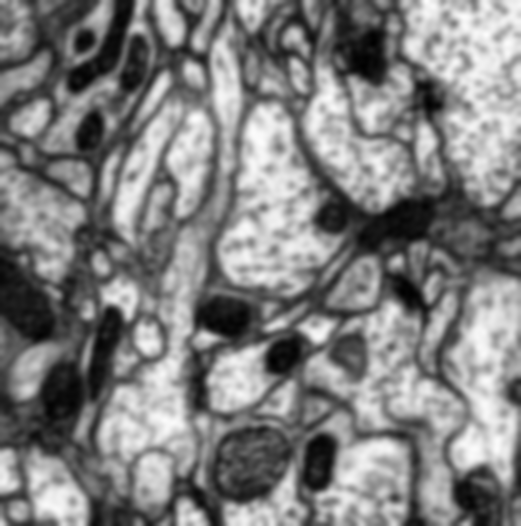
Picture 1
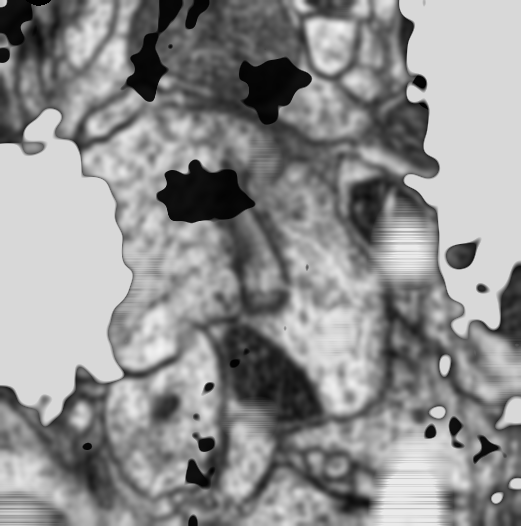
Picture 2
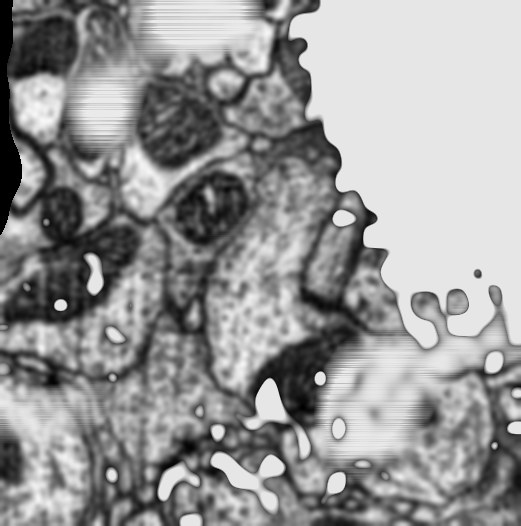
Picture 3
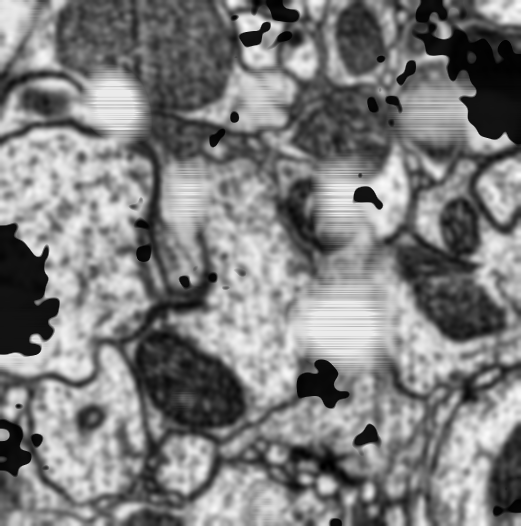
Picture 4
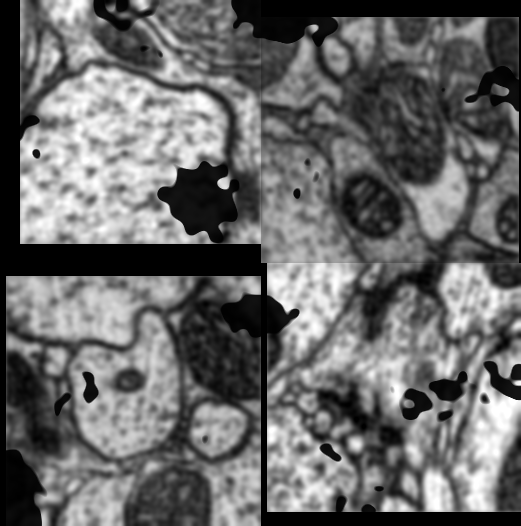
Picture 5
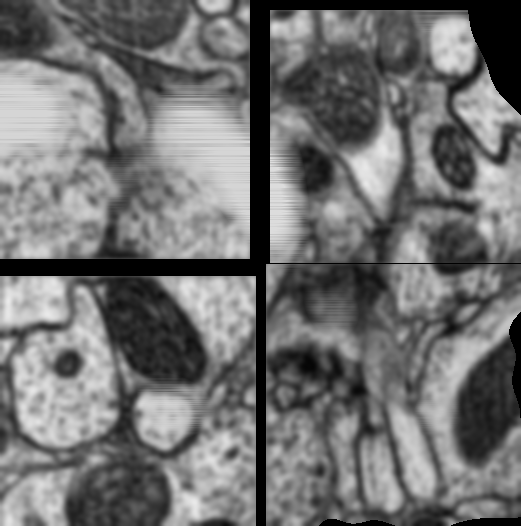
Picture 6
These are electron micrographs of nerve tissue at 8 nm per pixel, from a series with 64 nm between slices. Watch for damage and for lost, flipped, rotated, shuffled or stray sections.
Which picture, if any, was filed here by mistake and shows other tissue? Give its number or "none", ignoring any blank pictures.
1

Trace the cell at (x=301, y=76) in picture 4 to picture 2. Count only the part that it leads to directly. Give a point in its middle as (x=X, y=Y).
(x=371, y=47)

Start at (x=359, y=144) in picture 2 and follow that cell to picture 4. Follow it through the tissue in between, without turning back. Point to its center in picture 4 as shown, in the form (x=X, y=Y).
(x=351, y=135)

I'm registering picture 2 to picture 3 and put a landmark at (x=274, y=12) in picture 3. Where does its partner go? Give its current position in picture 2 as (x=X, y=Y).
(x=304, y=5)

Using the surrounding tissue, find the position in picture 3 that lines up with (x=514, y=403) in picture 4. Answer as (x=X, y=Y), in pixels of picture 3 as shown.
(x=5, y=387)

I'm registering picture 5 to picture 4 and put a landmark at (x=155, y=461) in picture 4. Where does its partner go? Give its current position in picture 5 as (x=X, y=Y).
(x=187, y=426)

